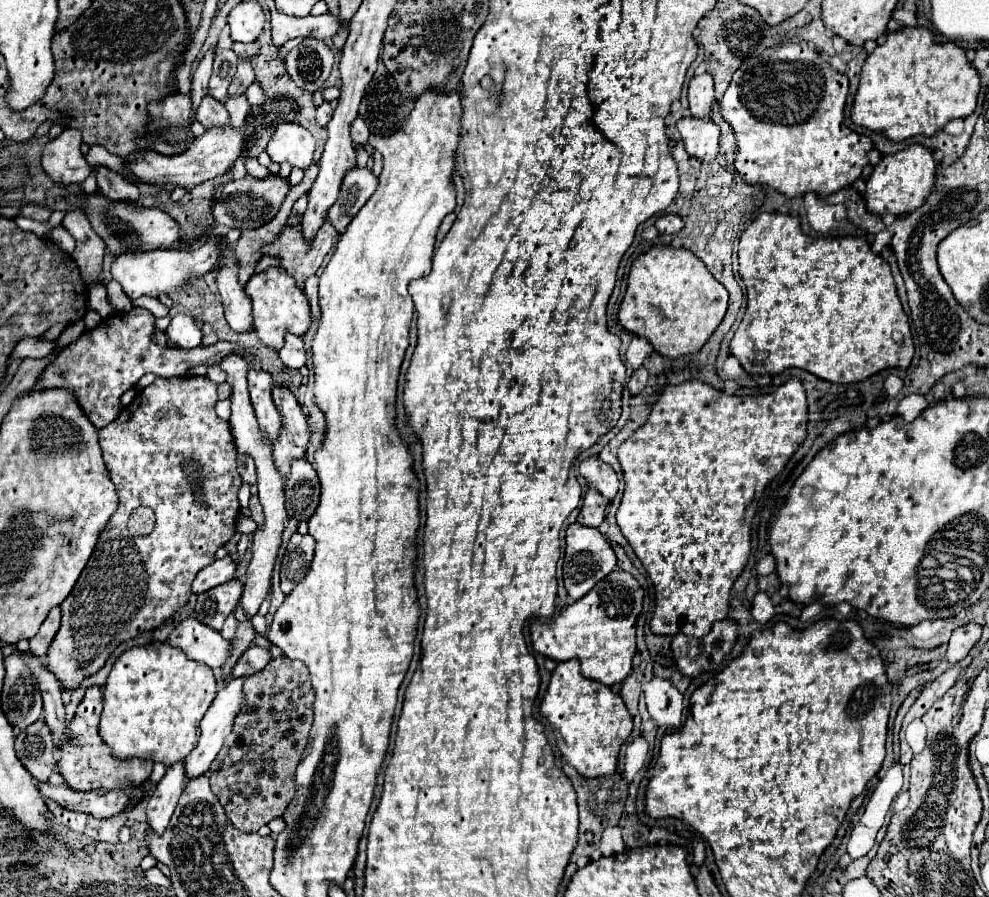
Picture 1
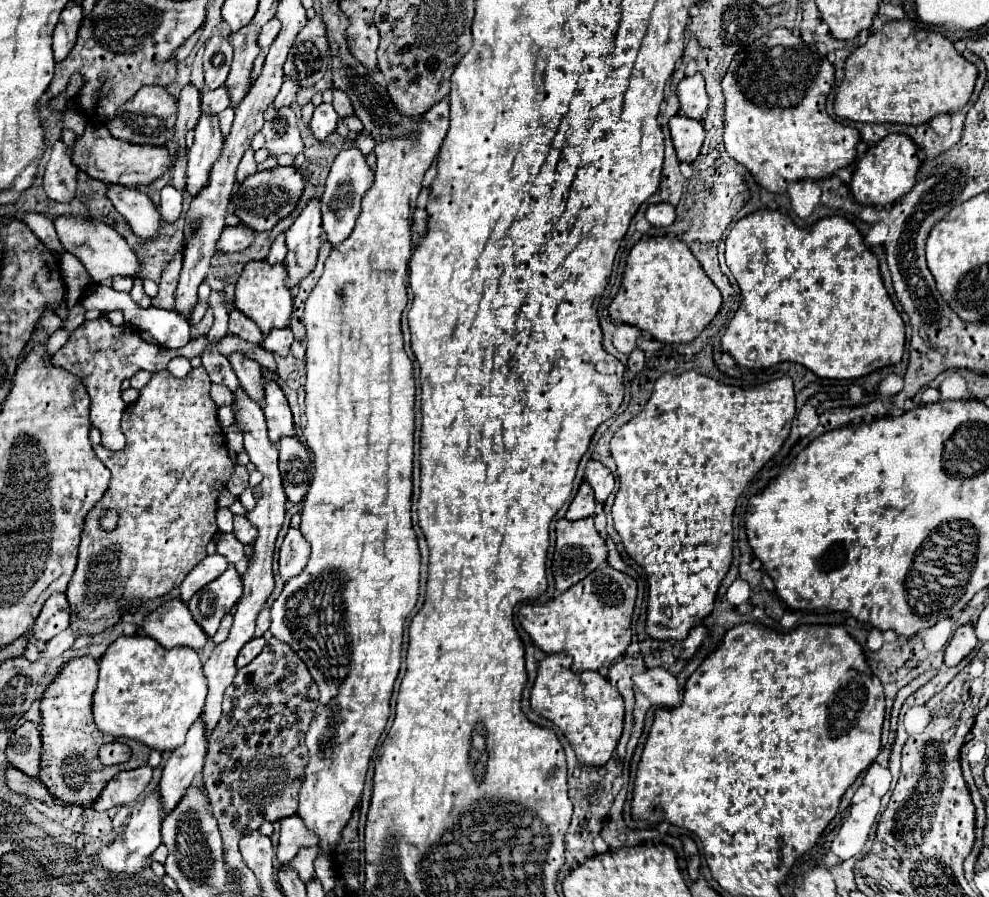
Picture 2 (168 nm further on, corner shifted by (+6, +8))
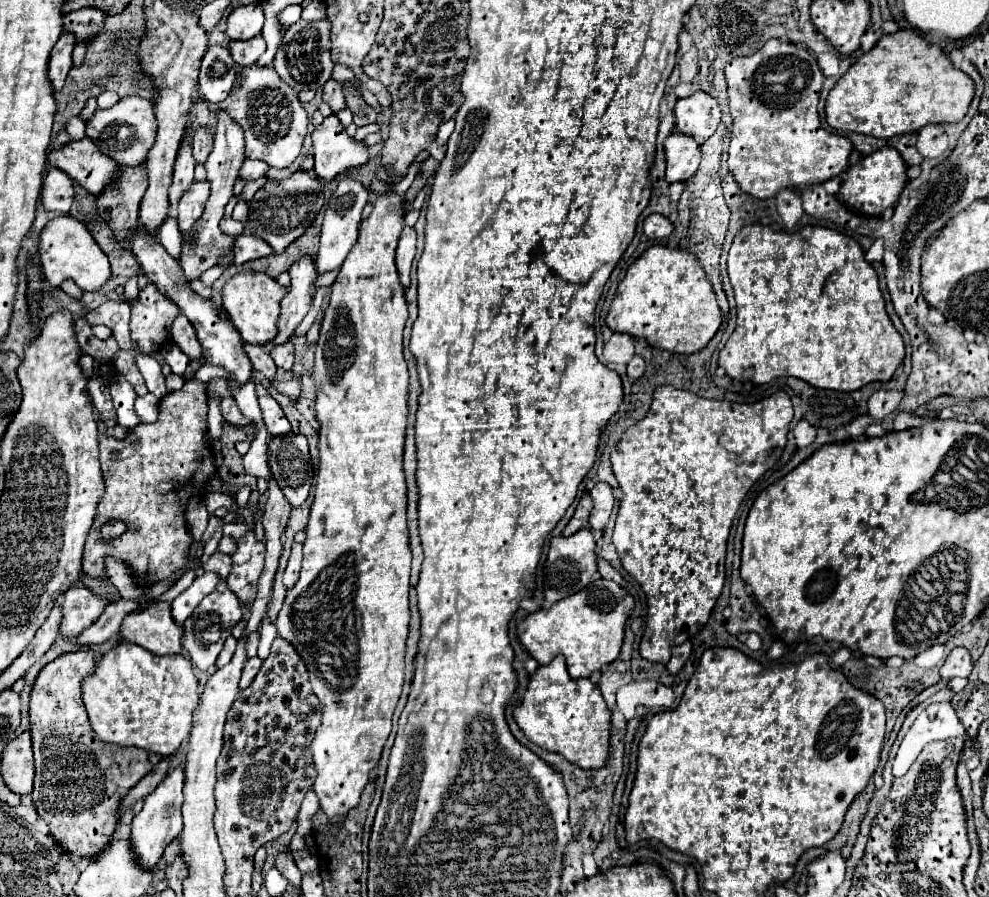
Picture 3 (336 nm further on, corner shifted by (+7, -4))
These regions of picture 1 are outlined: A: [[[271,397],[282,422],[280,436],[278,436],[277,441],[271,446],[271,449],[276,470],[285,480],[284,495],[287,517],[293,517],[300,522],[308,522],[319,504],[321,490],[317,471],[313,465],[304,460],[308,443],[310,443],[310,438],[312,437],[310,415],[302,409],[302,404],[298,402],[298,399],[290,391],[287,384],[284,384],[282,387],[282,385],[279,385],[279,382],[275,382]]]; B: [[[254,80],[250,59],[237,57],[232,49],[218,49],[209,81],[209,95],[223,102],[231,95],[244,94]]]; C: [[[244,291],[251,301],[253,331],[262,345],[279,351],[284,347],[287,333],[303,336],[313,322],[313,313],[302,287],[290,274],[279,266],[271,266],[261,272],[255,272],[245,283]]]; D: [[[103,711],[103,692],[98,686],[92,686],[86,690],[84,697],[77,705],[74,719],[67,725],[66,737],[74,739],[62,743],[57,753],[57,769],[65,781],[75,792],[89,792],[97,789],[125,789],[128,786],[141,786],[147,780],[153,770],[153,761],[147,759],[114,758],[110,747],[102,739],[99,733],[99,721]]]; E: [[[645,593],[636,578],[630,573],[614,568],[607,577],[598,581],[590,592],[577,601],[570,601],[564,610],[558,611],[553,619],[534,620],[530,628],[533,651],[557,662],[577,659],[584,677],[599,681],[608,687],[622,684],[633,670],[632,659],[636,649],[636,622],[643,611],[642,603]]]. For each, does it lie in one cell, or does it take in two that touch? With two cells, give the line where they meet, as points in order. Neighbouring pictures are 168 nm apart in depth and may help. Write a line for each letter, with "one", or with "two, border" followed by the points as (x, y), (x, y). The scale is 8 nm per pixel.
A: two, border (303, 460), (295, 459), (290, 464), (290, 471), (286, 480)
B: two, border (238, 57), (236, 59), (236, 68), (227, 90), (229, 95)
C: one
D: one
E: one

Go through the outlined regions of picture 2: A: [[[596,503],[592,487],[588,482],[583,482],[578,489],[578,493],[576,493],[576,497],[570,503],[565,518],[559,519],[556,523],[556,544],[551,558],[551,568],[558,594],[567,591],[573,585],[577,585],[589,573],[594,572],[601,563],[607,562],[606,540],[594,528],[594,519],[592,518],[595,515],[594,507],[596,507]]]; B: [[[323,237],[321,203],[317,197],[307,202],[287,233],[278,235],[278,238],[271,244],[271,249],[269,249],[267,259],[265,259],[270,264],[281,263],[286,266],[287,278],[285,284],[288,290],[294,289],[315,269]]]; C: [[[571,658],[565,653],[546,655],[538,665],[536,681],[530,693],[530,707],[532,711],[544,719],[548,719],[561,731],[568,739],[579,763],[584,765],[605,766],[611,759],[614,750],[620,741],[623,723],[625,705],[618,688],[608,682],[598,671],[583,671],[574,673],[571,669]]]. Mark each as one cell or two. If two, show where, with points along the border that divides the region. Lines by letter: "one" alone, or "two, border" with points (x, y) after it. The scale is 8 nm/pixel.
A: two, border (591, 517), (587, 516), (575, 520), (564, 518)
B: two, border (285, 234), (286, 253), (282, 261), (283, 263)
C: one

